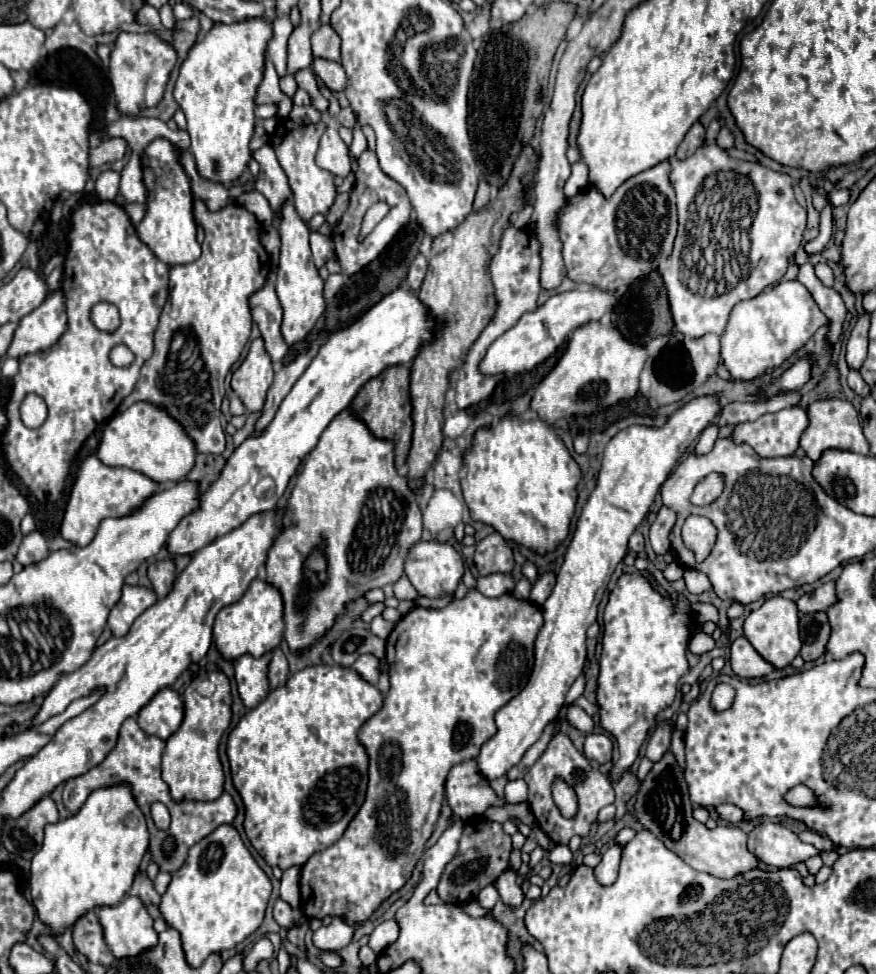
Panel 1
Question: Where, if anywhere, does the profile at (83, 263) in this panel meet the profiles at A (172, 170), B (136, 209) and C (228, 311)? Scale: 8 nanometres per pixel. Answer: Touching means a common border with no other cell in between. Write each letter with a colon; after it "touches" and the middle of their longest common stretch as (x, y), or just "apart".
A: touches (149, 247)
B: touches (128, 217)
C: touches (153, 340)

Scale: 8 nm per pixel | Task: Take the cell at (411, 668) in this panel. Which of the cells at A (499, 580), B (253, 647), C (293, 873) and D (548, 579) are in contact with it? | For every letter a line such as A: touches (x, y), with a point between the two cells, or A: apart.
A: touches (489, 596)
B: apart
C: touches (299, 885)
D: touches (535, 603)

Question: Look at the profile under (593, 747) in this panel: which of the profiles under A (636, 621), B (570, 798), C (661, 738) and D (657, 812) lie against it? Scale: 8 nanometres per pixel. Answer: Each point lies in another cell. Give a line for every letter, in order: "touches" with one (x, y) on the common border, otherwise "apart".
A: touches (611, 736)
B: apart
C: apart
D: apart

